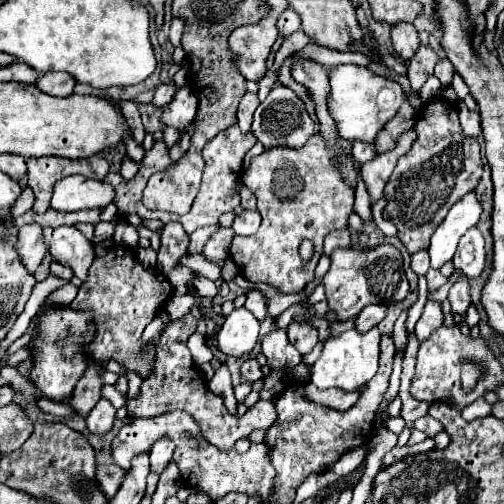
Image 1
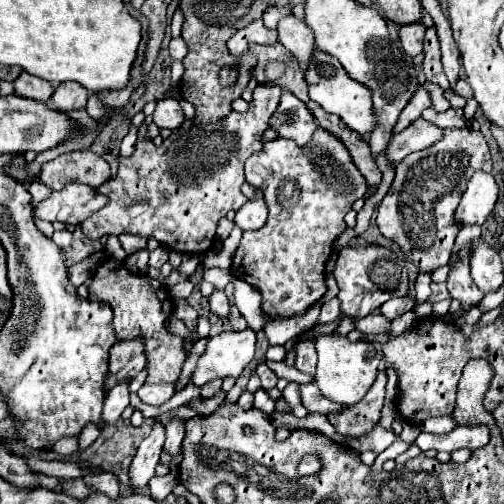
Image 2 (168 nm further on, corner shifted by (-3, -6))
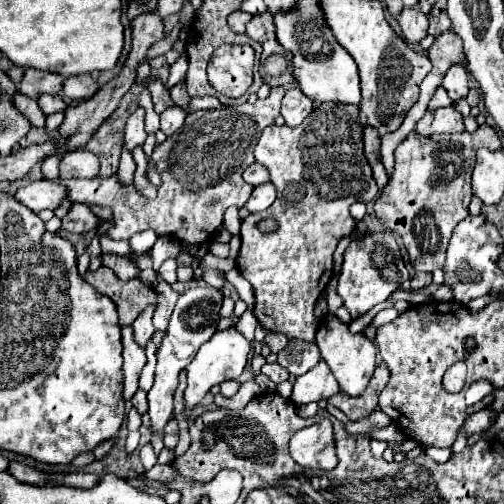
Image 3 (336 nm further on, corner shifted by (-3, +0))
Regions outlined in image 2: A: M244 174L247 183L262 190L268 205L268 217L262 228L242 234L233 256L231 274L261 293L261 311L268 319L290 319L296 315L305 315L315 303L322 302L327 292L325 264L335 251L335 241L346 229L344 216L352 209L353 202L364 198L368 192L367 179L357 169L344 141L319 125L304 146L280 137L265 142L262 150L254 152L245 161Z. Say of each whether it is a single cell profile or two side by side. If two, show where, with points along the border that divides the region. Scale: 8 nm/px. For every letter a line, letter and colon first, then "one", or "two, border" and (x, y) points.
A: one

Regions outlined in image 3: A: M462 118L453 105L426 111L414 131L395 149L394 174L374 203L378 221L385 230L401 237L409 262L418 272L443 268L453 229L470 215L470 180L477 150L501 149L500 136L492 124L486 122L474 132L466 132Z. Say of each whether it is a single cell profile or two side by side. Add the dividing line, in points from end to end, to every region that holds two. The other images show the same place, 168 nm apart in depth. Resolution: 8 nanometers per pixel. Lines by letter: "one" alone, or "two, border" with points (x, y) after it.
A: two, border (413, 131), (425, 137), (439, 133), (464, 131)

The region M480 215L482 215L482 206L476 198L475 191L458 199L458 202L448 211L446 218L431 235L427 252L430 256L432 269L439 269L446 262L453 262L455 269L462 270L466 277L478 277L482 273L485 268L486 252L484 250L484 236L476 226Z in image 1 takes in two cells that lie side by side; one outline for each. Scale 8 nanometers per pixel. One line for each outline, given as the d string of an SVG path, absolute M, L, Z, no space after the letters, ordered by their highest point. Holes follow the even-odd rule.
M475 191L458 199L458 202L448 211L446 218L431 235L427 252L432 269L439 269L446 262L452 261L460 238L469 228L477 224L480 215L482 215L482 206L476 198Z
M476 225L469 228L460 238L452 258L455 269L460 269L466 277L478 277L485 268L484 236Z

